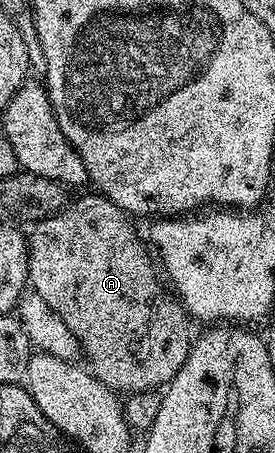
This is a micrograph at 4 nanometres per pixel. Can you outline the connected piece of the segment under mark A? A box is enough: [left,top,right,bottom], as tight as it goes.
[27,194,193,394]

